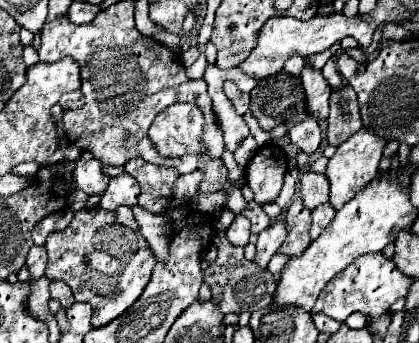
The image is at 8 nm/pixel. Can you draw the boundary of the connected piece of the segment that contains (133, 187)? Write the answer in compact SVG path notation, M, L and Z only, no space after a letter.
M123 172L121 176L111 178L107 192L101 196L101 208L115 210L119 206L135 206L137 196L139 196L139 182Z

